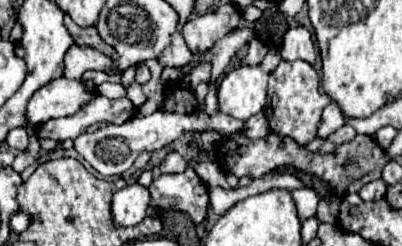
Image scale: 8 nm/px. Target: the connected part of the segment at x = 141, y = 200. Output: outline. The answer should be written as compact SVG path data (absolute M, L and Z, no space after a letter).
M131 183L125 189L117 191L111 201L115 225L117 227L133 227L133 225L141 223L147 217L149 203L151 203L149 189L139 183Z

